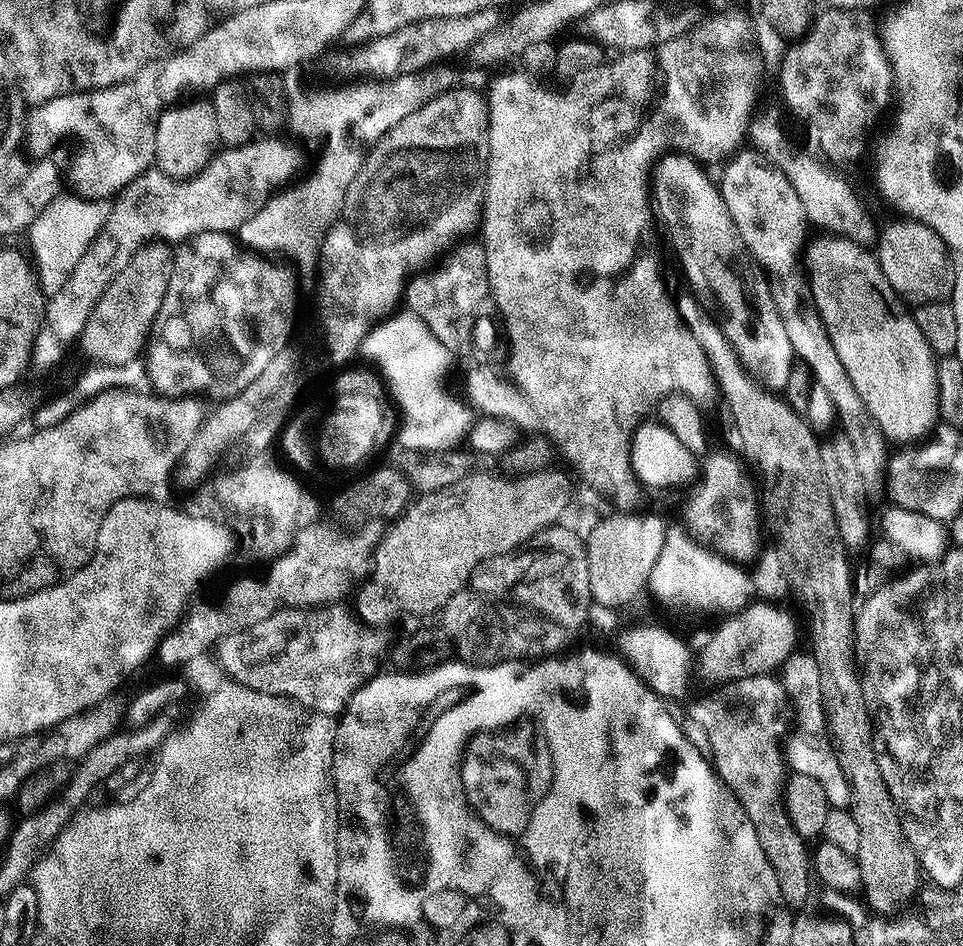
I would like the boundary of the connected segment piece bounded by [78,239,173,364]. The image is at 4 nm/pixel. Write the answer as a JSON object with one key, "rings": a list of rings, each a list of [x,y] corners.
{"rings":[[[158,239],[141,243],[137,248],[140,249],[124,265],[121,263],[115,275],[103,285],[98,302],[78,337],[81,350],[100,364],[128,364],[141,355],[160,309],[160,299],[166,294],[173,249]]]}

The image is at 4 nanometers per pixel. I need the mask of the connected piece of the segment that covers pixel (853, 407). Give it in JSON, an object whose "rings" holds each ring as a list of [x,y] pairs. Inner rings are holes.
{"rings":[[[775,281],[771,283],[770,287],[775,308],[778,310],[779,316],[782,318],[782,324],[790,337],[793,353],[801,363],[809,367],[813,381],[825,387],[830,398],[834,401],[839,429],[854,449],[854,462],[857,463],[858,474],[862,474],[862,482],[866,486],[872,486],[872,484],[883,485],[888,470],[889,441],[884,439],[880,428],[870,418],[865,403],[859,397],[858,390],[854,389],[850,376],[843,369],[842,362],[839,361],[838,354],[834,351],[834,344],[830,342],[829,335],[826,334],[825,328],[818,322],[812,321],[811,323],[802,316],[800,294],[794,287],[784,286],[778,282],[775,283]]]}

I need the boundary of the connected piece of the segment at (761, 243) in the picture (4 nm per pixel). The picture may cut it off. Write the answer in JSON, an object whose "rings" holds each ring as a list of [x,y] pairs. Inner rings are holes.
{"rings":[[[736,158],[729,159],[729,173],[718,176],[718,187],[743,244],[759,267],[770,274],[790,270],[795,266],[799,254],[801,257],[807,241],[806,230],[810,228],[808,215],[786,174],[770,163],[763,164],[756,160],[744,165],[739,164]]]}

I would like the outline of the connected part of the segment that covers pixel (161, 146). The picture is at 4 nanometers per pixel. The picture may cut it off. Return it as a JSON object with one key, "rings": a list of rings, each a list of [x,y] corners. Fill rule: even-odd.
{"rings":[[[180,102],[171,108],[165,108],[156,120],[156,158],[154,164],[164,175],[172,177],[173,180],[187,180],[199,174],[216,155],[220,144],[218,126],[214,123],[214,110],[211,103],[184,103],[188,102]]]}

